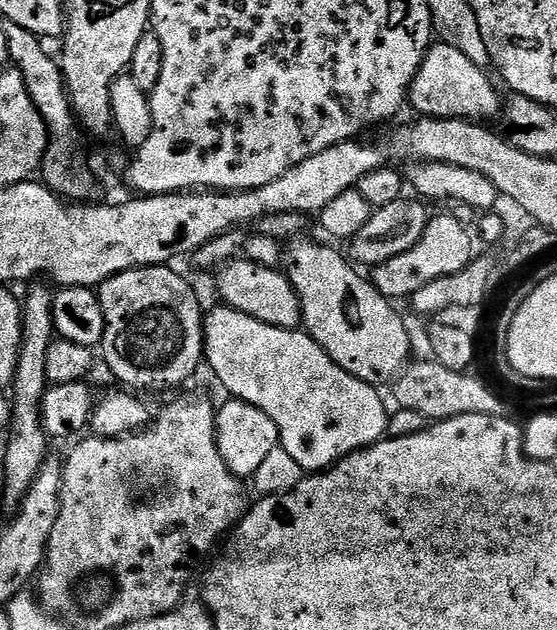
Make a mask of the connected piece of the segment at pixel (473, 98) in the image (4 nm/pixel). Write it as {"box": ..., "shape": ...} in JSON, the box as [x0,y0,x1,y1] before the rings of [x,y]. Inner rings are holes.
{"box":[407,42,502,124],"shape":[[[446,42],[430,45],[423,64],[409,89],[407,99],[418,115],[426,118],[458,118],[464,122],[489,124],[500,115],[502,95],[497,95],[491,79],[482,67],[476,66],[459,48],[451,48]]]}

